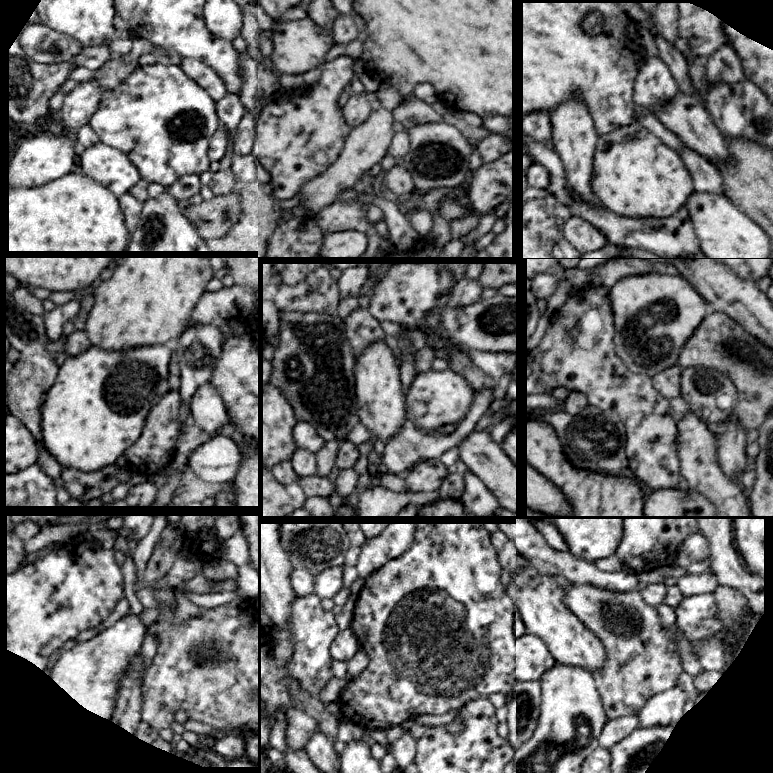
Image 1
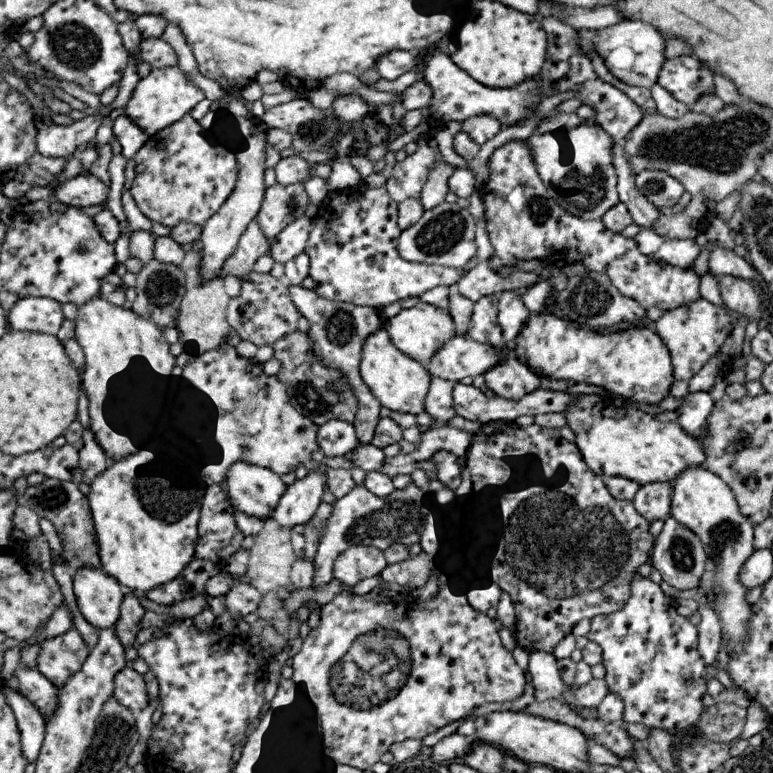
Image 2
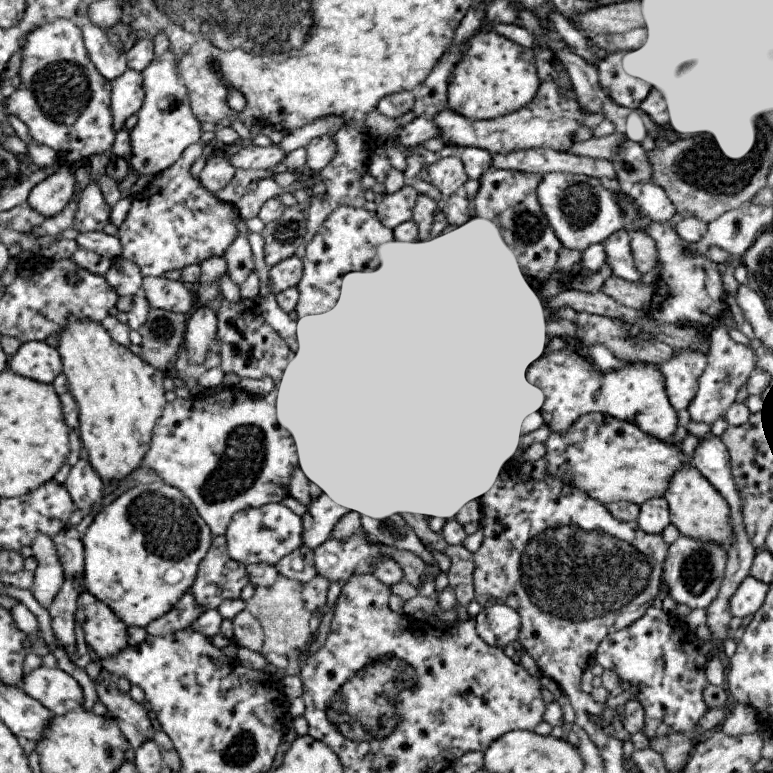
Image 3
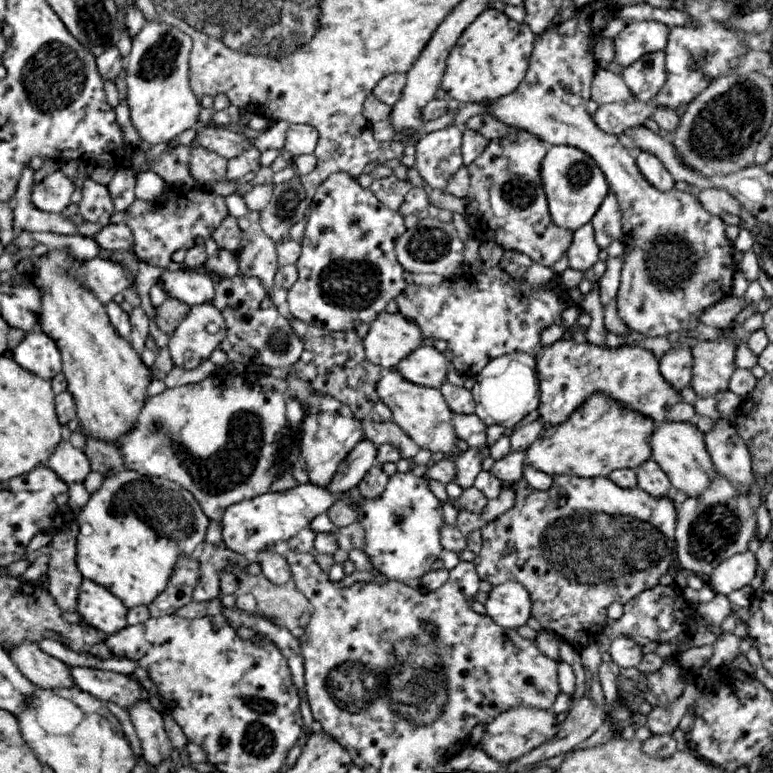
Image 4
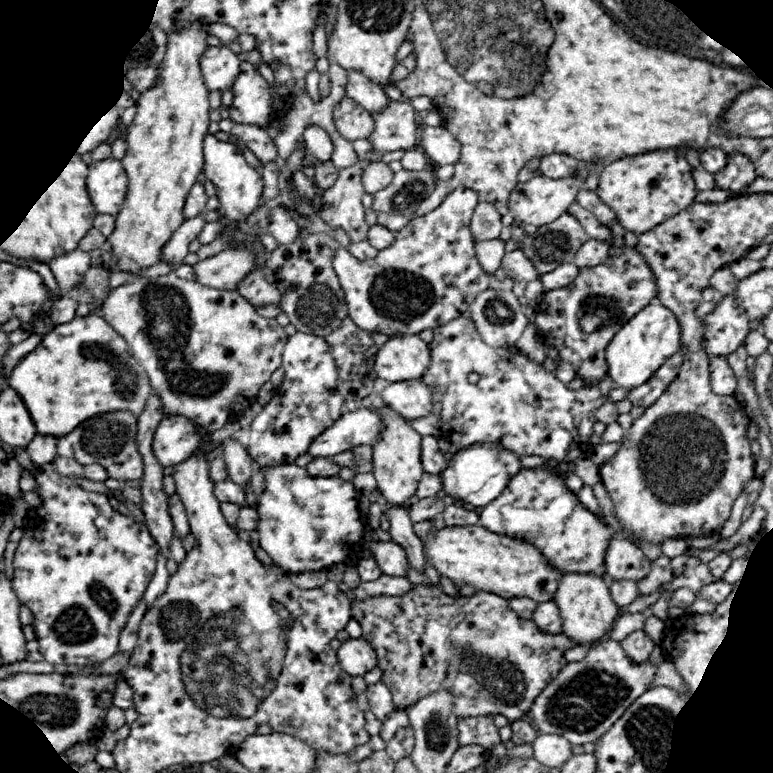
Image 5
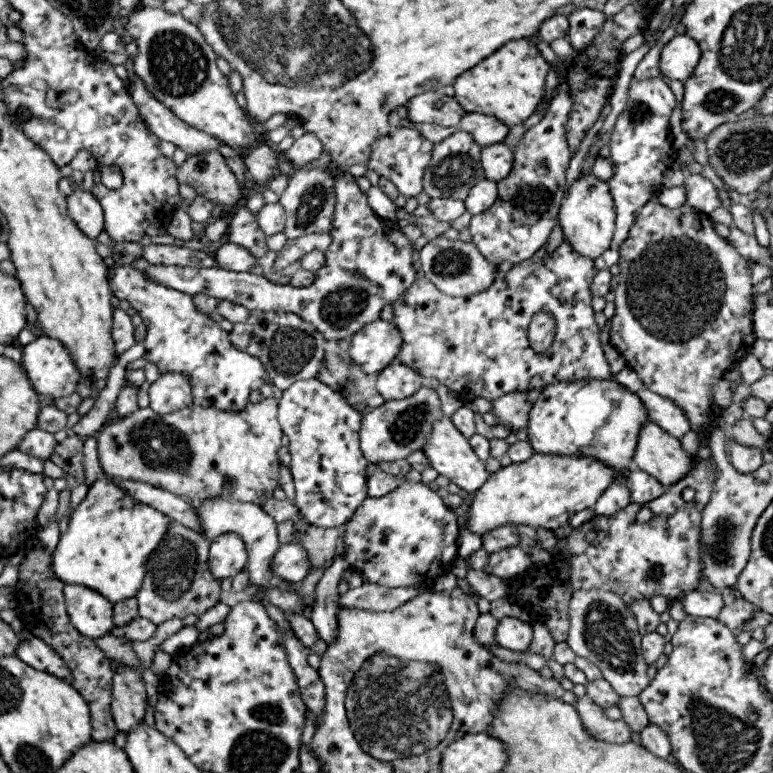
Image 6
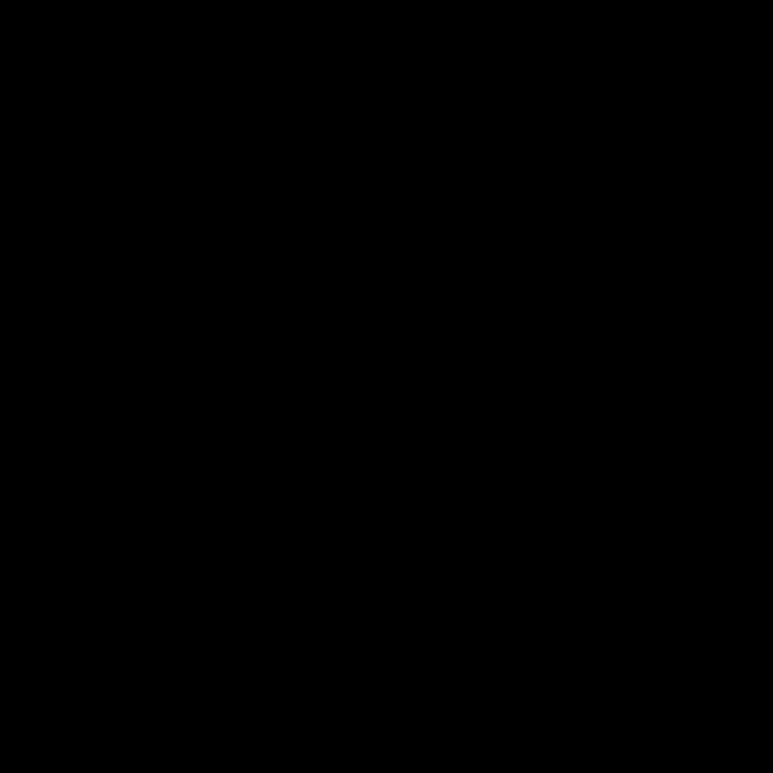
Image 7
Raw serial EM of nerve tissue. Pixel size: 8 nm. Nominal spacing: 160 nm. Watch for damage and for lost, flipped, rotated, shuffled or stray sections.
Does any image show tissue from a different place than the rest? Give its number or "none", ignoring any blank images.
none

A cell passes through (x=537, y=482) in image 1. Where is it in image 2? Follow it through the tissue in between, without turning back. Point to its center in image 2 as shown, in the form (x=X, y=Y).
(x=424, y=333)

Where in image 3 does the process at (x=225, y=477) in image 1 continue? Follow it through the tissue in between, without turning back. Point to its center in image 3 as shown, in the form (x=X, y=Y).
(x=317, y=522)

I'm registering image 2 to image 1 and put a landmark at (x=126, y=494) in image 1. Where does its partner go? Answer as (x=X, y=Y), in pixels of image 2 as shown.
(x=219, y=589)

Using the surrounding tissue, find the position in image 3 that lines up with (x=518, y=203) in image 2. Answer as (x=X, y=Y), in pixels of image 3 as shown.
(x=511, y=232)

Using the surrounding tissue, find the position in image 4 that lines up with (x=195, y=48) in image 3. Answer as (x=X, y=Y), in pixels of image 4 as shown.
(x=183, y=35)

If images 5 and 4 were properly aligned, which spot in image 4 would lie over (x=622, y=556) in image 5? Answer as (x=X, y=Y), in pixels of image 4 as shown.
(x=675, y=376)

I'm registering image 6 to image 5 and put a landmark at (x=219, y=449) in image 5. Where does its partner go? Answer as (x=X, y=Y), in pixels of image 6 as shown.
(x=278, y=529)

